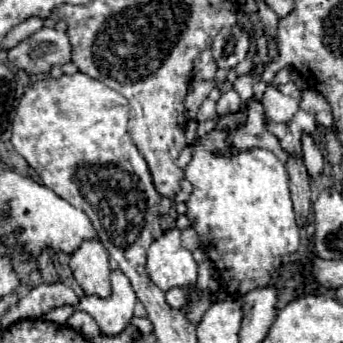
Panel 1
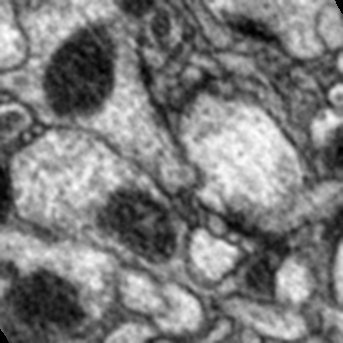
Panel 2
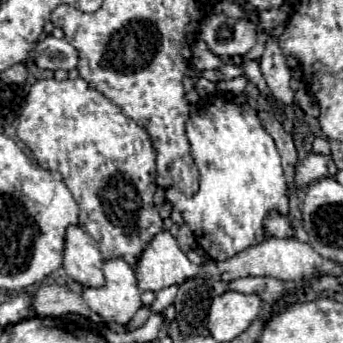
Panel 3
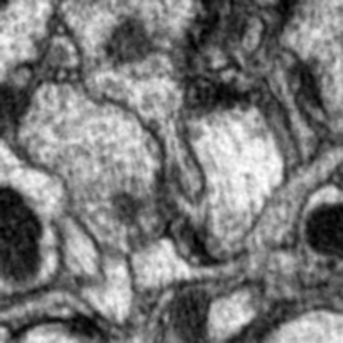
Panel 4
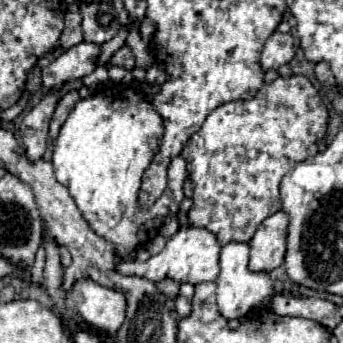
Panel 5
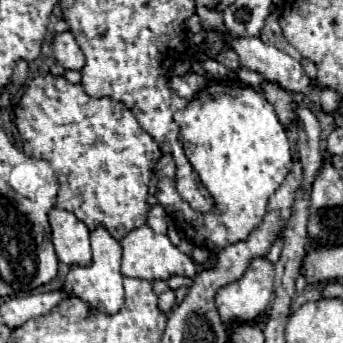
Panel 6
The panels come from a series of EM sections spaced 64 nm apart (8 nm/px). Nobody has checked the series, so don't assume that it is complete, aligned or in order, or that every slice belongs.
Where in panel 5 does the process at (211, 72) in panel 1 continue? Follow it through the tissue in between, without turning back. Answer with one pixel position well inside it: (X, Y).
(123, 58)

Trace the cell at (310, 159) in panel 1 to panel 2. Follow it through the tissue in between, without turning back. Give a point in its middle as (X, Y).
(232, 62)

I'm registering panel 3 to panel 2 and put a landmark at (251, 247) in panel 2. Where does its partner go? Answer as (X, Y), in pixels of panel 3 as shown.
(204, 273)

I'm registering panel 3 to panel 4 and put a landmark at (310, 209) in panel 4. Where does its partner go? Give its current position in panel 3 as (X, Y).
(310, 203)

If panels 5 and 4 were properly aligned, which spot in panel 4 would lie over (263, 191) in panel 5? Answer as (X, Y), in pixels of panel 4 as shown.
(81, 192)

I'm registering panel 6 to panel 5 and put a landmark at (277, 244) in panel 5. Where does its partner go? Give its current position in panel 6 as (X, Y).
(65, 244)

